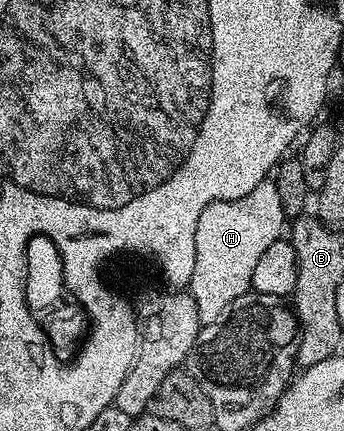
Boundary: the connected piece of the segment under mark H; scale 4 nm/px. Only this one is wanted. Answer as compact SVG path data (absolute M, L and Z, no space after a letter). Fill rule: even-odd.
M266 179L238 201L216 201L203 207L203 215L199 215L199 223L195 231L195 271L191 271L191 279L187 291L195 299L195 307L199 307L199 319L202 325L214 325L222 320L237 304L239 298L252 290L251 275L255 272L255 263L259 263L263 251L271 247L271 243L282 240L281 228L287 225L287 218L279 201L279 191L273 179Z

